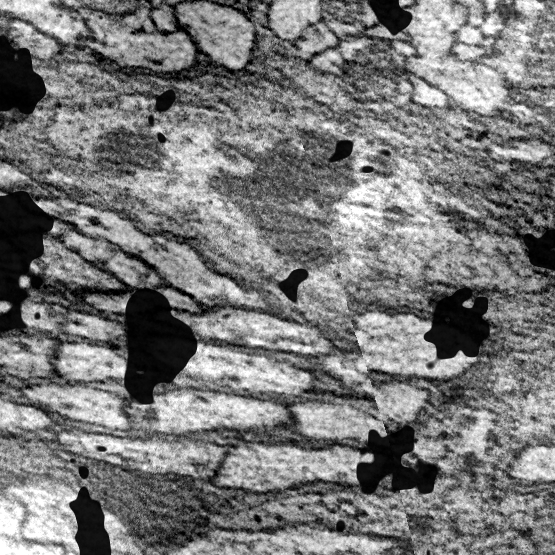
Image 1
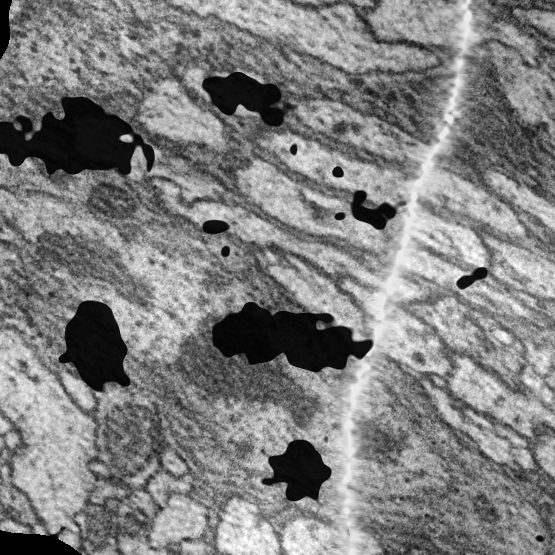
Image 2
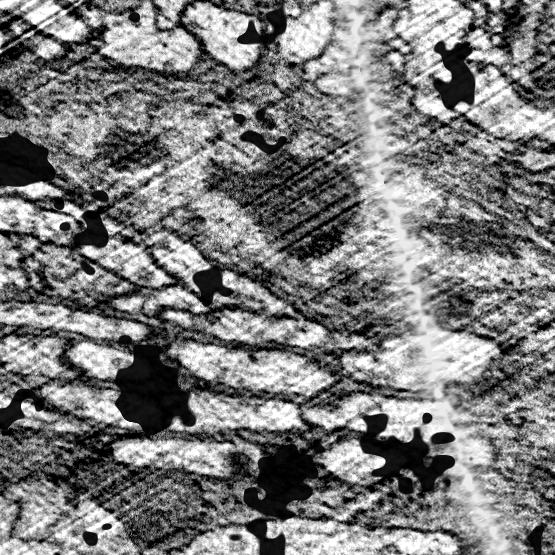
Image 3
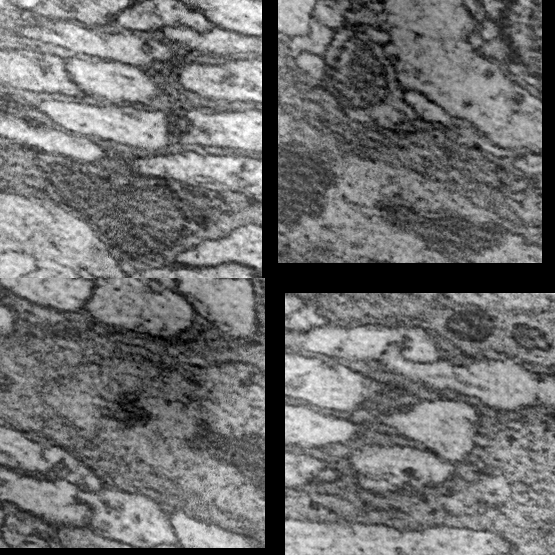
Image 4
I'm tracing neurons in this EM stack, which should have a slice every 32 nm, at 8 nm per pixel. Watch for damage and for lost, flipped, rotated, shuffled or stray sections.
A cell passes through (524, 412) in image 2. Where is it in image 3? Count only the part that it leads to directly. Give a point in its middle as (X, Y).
(12, 215)

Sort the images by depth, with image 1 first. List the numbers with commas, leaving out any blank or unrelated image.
1, 3, 2, 4

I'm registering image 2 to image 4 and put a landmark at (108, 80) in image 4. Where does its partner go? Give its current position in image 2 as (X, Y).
(449, 236)

